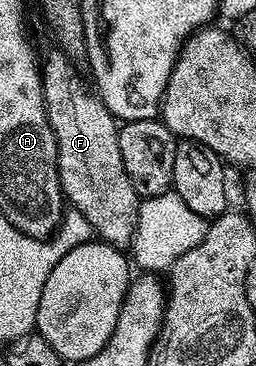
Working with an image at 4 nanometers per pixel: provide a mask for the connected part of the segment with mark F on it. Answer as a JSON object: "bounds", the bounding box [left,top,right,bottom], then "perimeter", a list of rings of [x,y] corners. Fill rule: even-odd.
{"bounds":[42,51,142,251],"perimeter":[[[53,51],[42,61],[44,78],[44,106],[48,112],[48,122],[56,133],[58,147],[58,175],[60,186],[64,192],[64,200],[71,208],[76,209],[90,223],[93,234],[107,245],[124,251],[132,244],[135,228],[138,227],[139,209],[142,198],[134,191],[134,183],[130,183],[130,175],[126,175],[126,167],[122,163],[122,151],[118,147],[117,118],[105,107],[104,102],[90,88],[89,82],[80,78],[81,70],[73,65],[64,53]]]}

